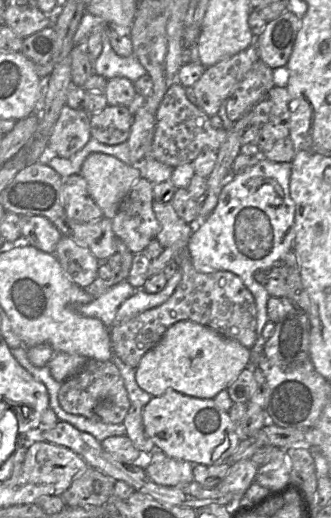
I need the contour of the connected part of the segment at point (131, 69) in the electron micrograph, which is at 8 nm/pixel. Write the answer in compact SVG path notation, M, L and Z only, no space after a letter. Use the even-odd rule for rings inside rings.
M103 34L102 52L92 63L94 74L100 75L107 80L115 77L124 77L135 82L147 74L146 69L141 65L134 54L128 57L117 55L111 47L107 34Z

